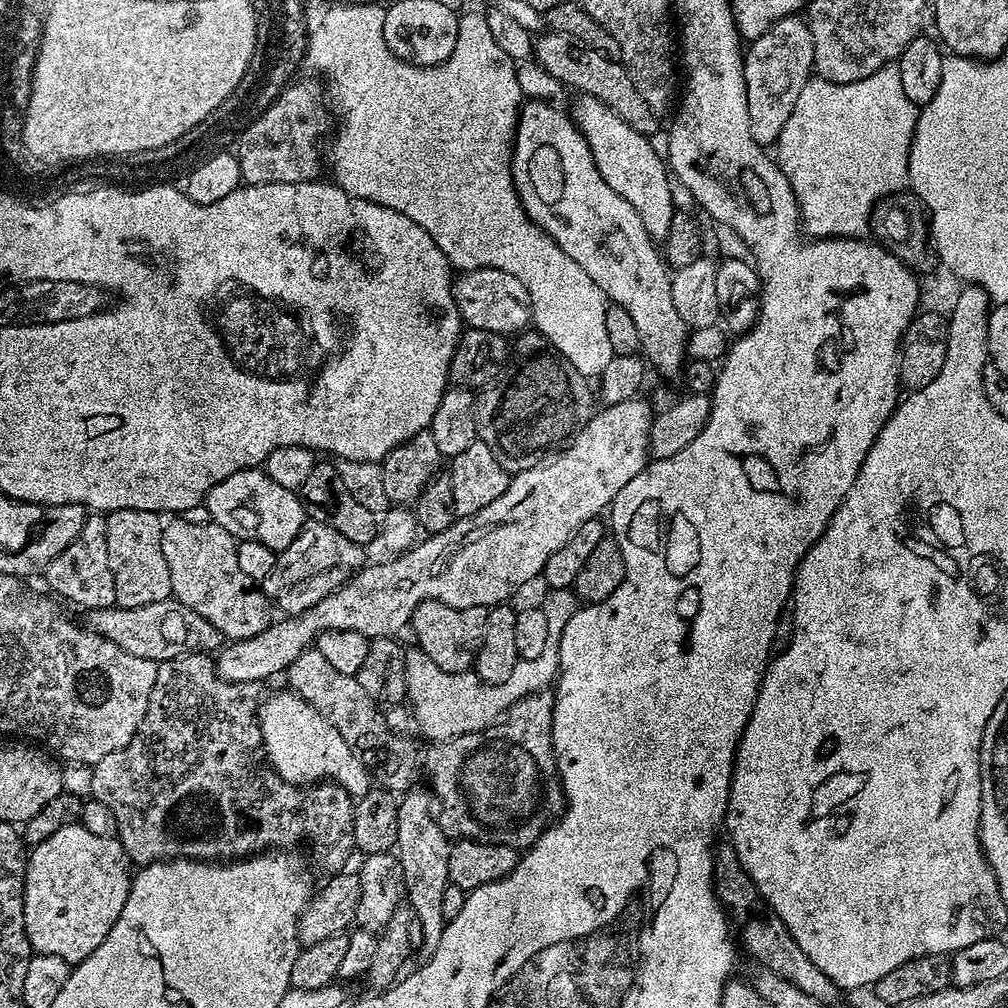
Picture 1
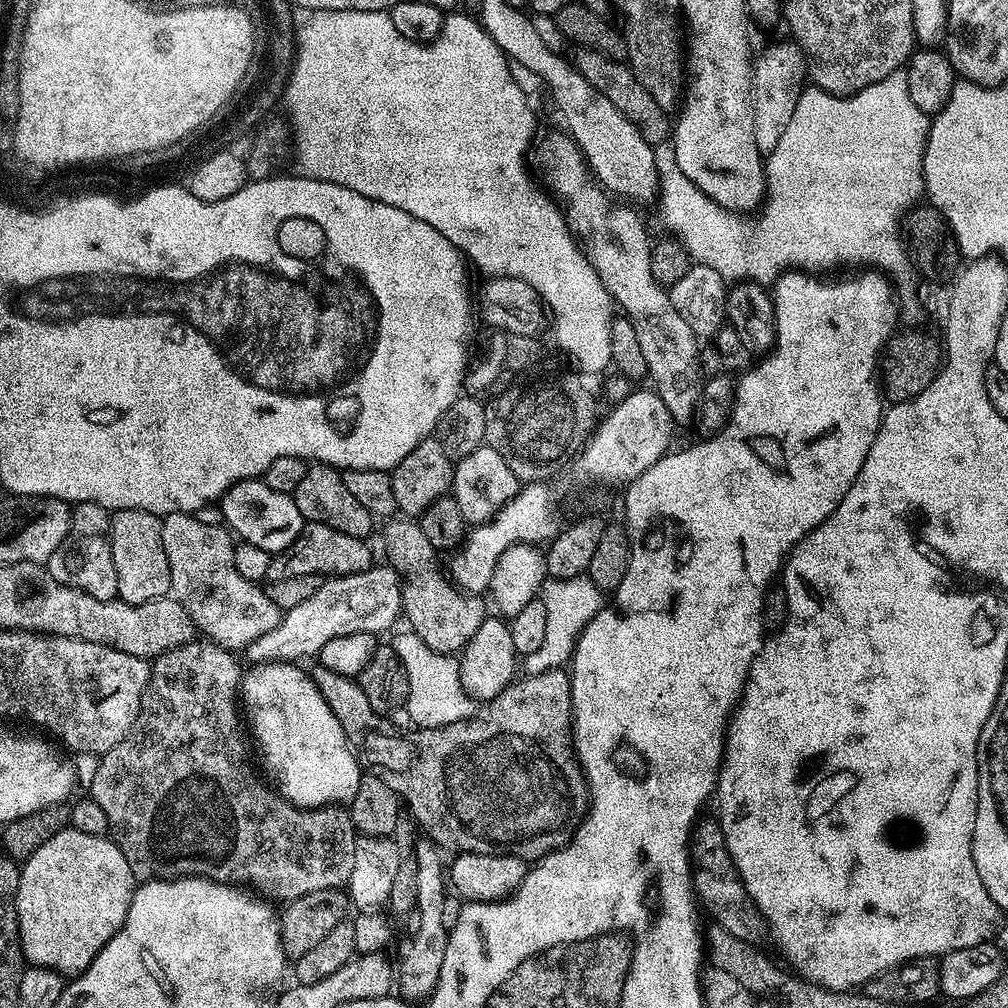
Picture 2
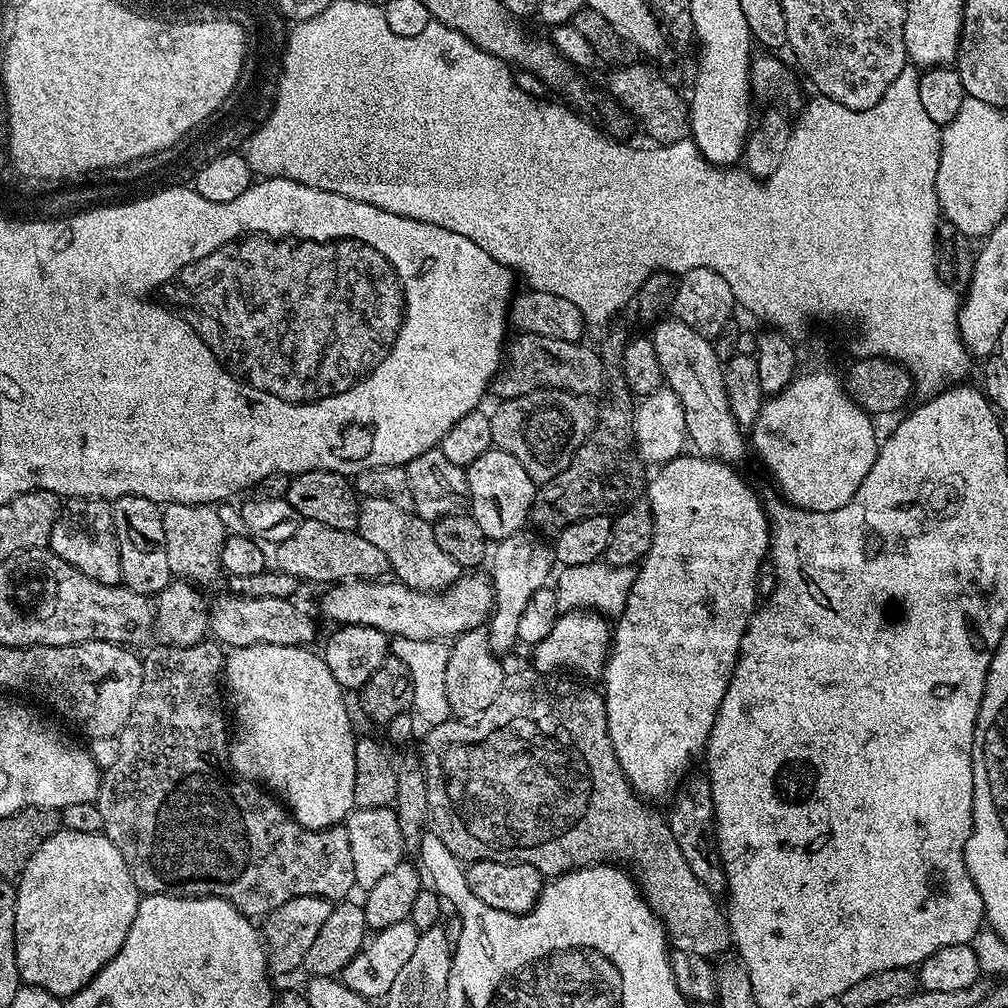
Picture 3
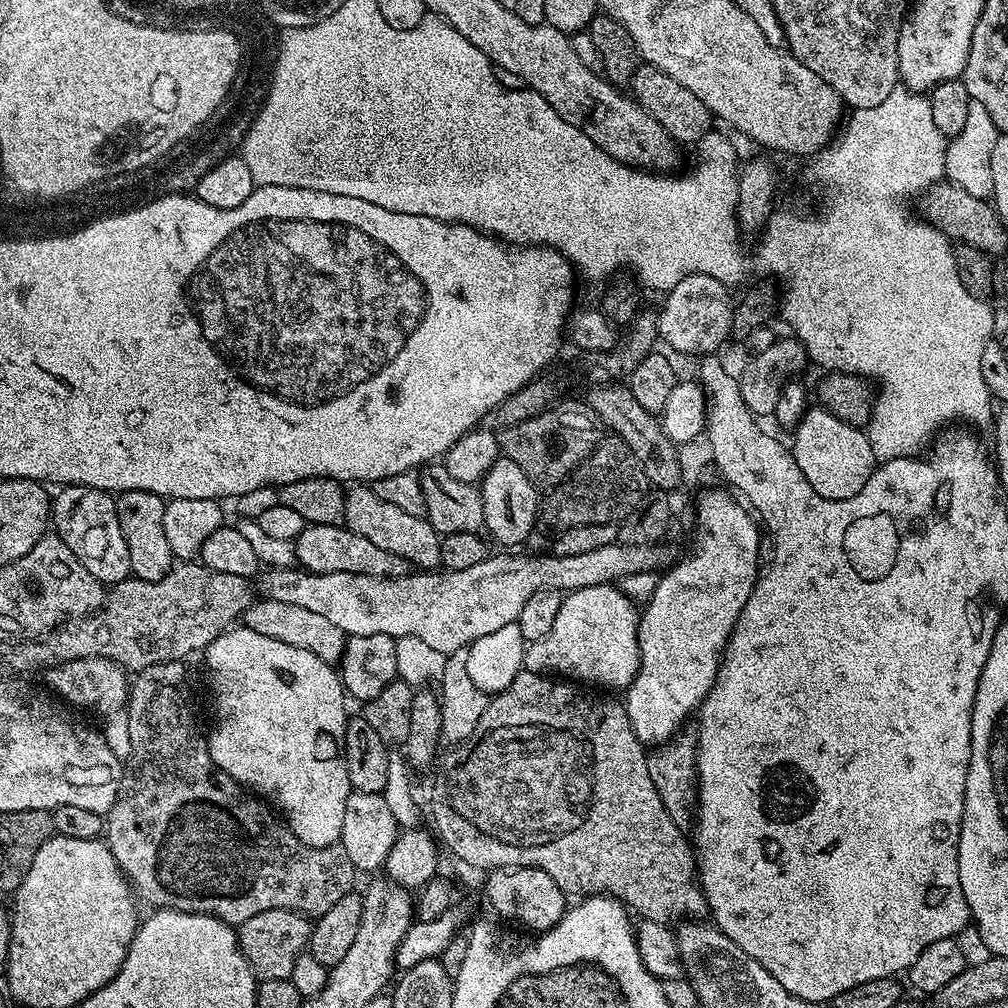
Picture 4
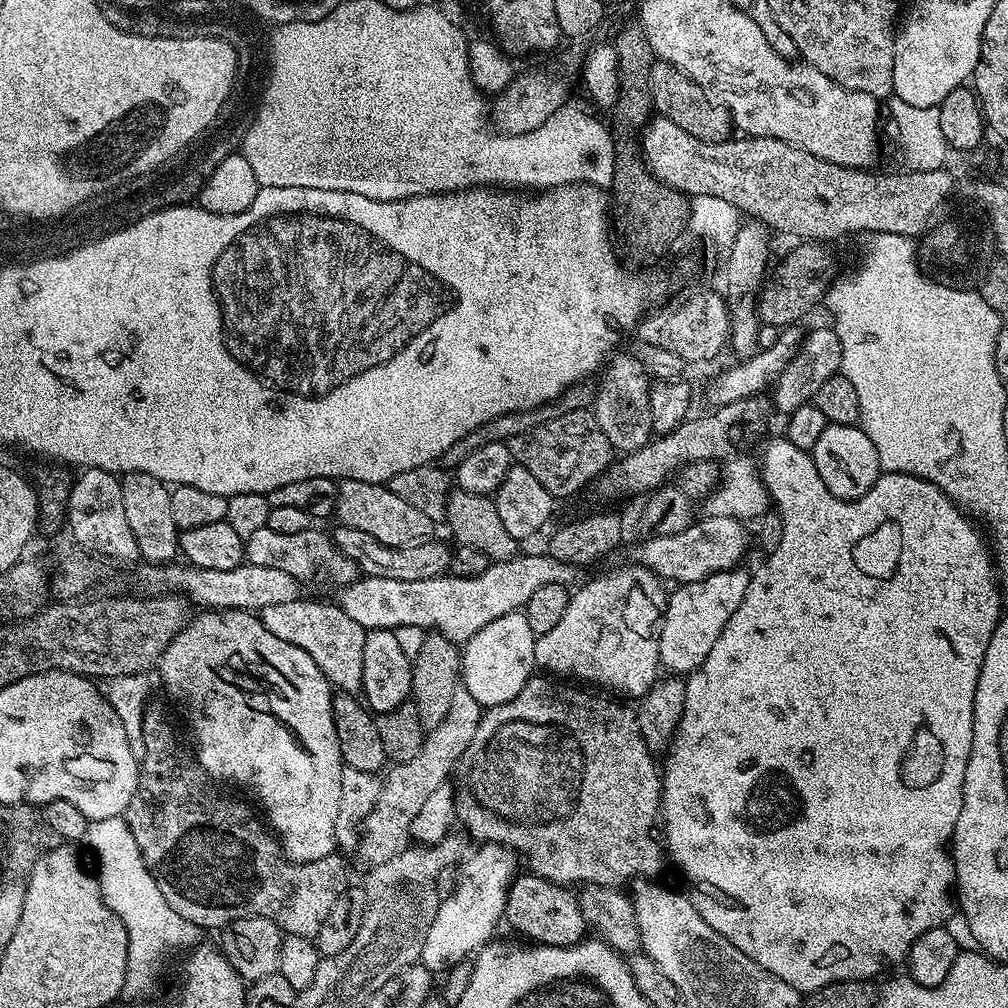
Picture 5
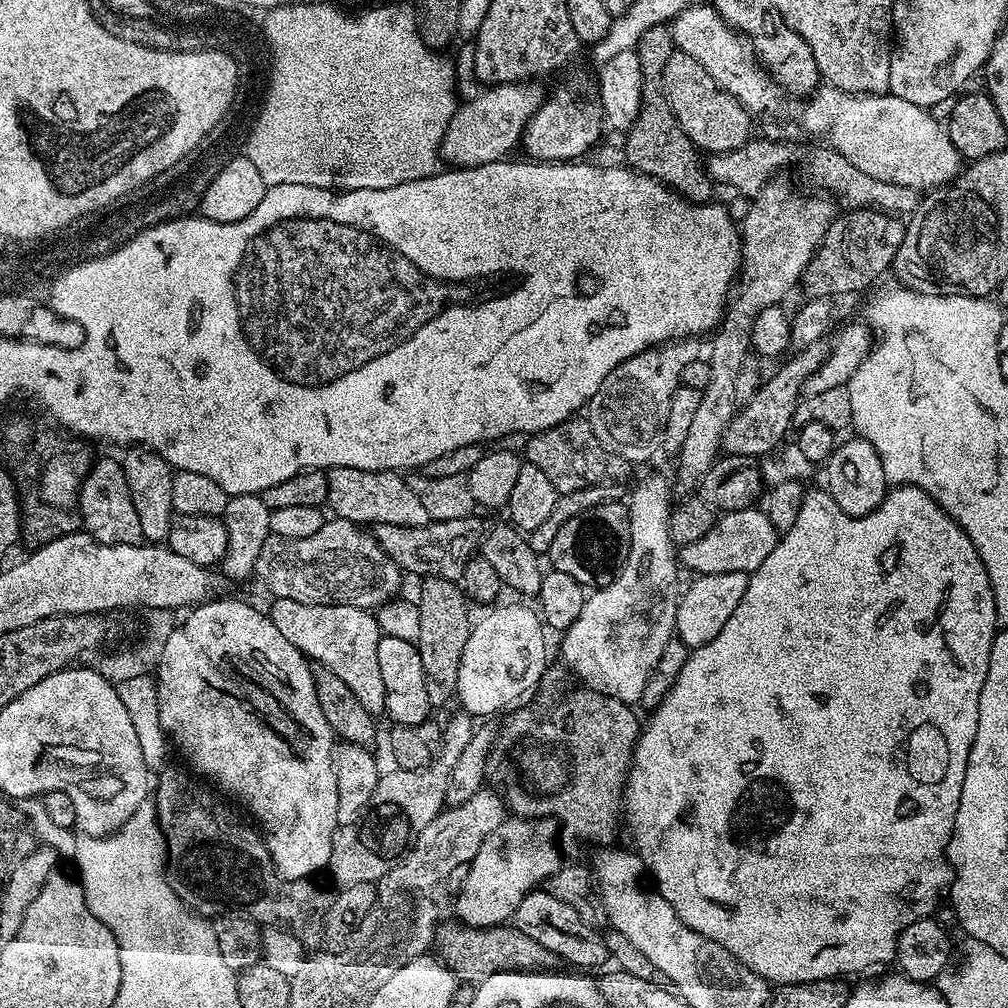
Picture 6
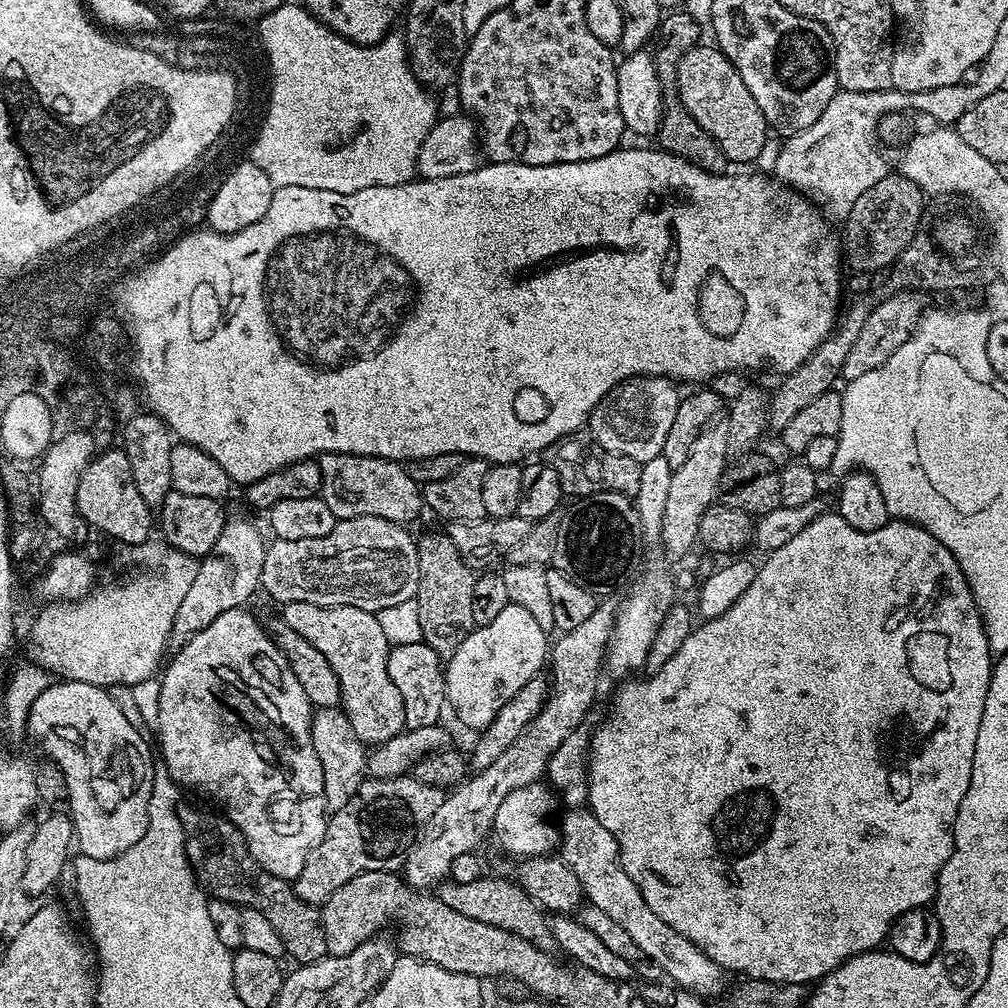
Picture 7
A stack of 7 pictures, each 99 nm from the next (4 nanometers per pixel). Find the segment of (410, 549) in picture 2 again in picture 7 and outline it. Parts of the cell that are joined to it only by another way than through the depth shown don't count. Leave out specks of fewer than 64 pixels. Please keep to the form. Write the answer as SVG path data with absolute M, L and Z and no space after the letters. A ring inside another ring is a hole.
M337 452L320 453L318 463L322 470L319 497L326 502L326 506L330 506L330 514L334 514L337 520L369 516L408 526L419 514L420 508L422 512L425 507L421 485L410 478L403 463L377 456Z

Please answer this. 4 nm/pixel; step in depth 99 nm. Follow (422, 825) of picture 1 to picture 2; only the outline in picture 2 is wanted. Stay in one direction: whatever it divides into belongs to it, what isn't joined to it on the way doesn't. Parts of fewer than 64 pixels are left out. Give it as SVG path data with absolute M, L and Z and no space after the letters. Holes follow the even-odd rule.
M420 842L416 845L418 862L418 898L416 907L422 914L422 926L418 933L407 941L408 949L398 964L398 990L405 1001L427 1001L436 989L436 983L442 970L442 958L446 958L448 931L442 926L442 898L446 895L446 864L440 861L441 849L431 842Z

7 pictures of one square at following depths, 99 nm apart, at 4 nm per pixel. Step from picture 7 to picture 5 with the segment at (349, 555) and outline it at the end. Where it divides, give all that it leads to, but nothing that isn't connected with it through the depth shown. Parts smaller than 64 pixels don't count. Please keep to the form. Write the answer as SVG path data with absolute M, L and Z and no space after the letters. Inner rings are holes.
M265 526L256 530L246 538L244 554L247 563L254 566L272 566L274 570L282 570L290 574L305 589L333 588L339 590L346 584L352 584L358 578L356 563L346 554L336 549L335 543L328 540L315 527L308 528L302 534L278 534Z

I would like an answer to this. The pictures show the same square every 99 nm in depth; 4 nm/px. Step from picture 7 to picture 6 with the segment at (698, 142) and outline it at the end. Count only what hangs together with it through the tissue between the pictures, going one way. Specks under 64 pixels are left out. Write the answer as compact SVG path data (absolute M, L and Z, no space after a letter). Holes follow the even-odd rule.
M659 24L646 30L635 49L642 68L644 85L640 113L625 135L628 136L624 140L627 167L667 184L693 204L709 203L715 197L715 181L703 170L701 153L682 130L678 118L674 118L668 100L664 97L664 71L674 50L671 27L668 24Z

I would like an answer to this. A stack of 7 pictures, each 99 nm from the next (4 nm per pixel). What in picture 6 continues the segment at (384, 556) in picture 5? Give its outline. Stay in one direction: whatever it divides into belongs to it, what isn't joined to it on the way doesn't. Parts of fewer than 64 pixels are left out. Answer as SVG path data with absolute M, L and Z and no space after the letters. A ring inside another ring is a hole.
M475 519L432 520L426 526L390 526L377 524L374 538L382 550L405 573L413 572L419 578L440 576L444 580L459 581L466 570L466 562L471 560L482 543L481 529L476 529Z

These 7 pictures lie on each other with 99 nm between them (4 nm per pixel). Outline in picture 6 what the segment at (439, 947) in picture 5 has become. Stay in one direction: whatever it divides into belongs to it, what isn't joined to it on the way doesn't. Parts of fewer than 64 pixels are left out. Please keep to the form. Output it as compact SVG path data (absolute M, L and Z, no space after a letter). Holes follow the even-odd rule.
M552 817L527 819L506 818L478 848L468 865L466 882L454 900L457 919L461 923L474 928L503 925L515 915L518 903L522 902L528 891L533 891L563 867L564 858L561 858L556 846L556 836L560 834L559 823Z

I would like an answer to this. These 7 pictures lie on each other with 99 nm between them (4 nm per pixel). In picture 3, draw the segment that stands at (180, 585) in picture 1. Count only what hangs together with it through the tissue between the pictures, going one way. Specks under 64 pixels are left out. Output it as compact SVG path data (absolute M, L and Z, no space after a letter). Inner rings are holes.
M165 504L162 511L166 530L166 559L170 562L173 577L191 581L197 586L205 586L204 584L210 583L212 564L214 568L214 558L219 557L226 535L222 526L222 518L218 518L218 507L211 504ZM235 594L220 596L210 604L210 632L221 645L229 649L245 648L255 644L274 646L311 645L316 636L312 620L304 612L295 608L292 600L282 598L246 598Z

